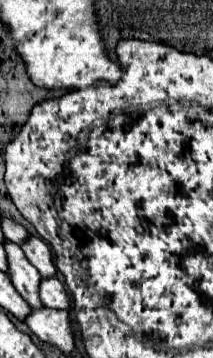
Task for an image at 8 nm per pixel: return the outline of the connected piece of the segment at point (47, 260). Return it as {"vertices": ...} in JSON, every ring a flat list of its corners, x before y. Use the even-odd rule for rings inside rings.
{"vertices":[[30,237,22,245,22,251,26,253,28,261,40,271,42,277,54,277,56,275,56,265,54,265,52,251,40,237]]}

